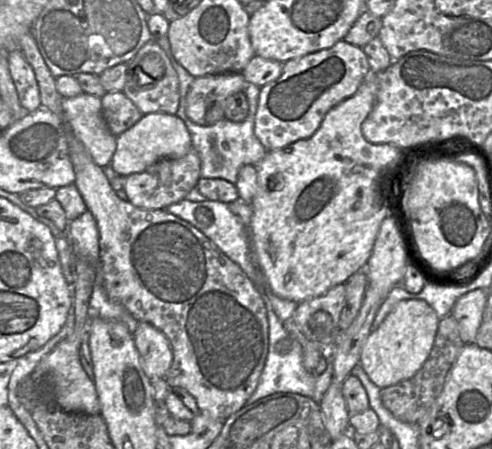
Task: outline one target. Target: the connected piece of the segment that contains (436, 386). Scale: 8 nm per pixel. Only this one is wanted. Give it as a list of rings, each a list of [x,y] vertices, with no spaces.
[[[452,314],[440,319],[432,350],[420,370],[413,377],[380,390],[384,407],[401,422],[420,423],[442,392],[446,375],[464,346],[465,343],[459,335],[457,321]]]

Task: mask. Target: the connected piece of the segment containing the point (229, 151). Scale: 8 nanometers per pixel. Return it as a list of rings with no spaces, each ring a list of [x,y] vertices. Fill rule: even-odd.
[[[163,36],[157,40],[158,45],[166,53],[173,65],[179,79],[179,104],[177,115],[186,125],[192,139],[192,149],[194,149],[201,160],[201,178],[224,179],[232,184],[236,184],[240,168],[244,165],[256,165],[267,153],[265,147],[261,144],[254,134],[254,120],[258,105],[260,87],[254,84],[247,84],[245,96],[249,105],[247,117],[242,122],[233,122],[224,118],[213,125],[201,126],[192,122],[186,115],[186,95],[188,89],[195,79],[173,56],[168,36]]]

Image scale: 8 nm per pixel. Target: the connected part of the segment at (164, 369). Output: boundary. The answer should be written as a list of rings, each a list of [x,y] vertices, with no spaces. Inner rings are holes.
[[[138,321],[133,336],[146,376],[165,378],[173,361],[173,351],[165,334],[149,323]]]

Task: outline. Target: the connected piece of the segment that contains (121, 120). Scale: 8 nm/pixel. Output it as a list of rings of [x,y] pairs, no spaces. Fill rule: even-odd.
[[[123,91],[108,92],[101,101],[102,116],[116,137],[135,125],[143,116]]]

